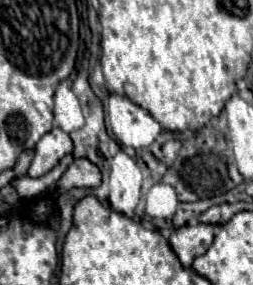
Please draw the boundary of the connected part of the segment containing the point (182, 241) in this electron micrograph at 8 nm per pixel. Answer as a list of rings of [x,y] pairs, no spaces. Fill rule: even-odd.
[[[191,223],[179,227],[169,237],[169,245],[173,247],[175,255],[179,257],[185,269],[189,269],[193,259],[203,255],[211,243],[213,243],[213,225],[203,223]]]

